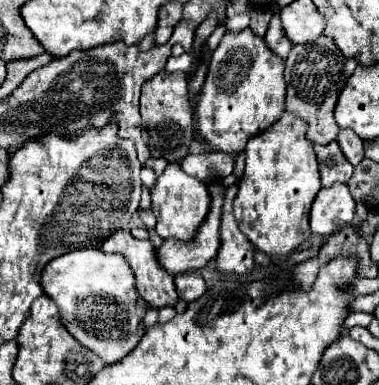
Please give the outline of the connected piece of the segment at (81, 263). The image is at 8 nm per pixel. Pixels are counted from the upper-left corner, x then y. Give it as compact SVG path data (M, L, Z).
M79 249L51 259L41 273L41 287L59 307L65 329L107 365L131 353L145 333L143 317L147 307L137 295L129 263L119 253L109 255L101 249Z

